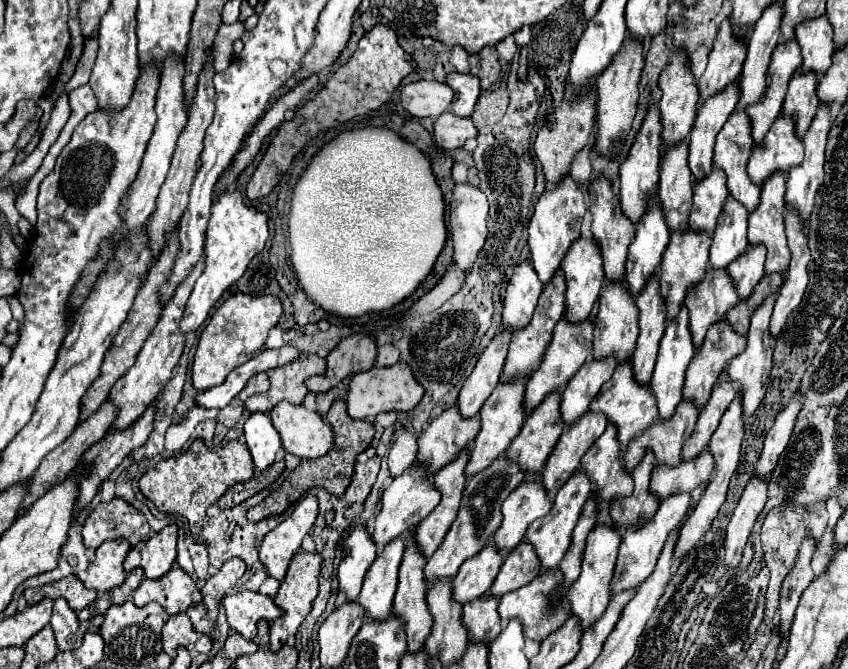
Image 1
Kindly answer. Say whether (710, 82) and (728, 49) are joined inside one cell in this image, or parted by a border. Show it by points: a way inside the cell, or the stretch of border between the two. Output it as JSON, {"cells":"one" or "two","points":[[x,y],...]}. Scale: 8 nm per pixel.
{"cells":"one","points":[[720,66]]}

